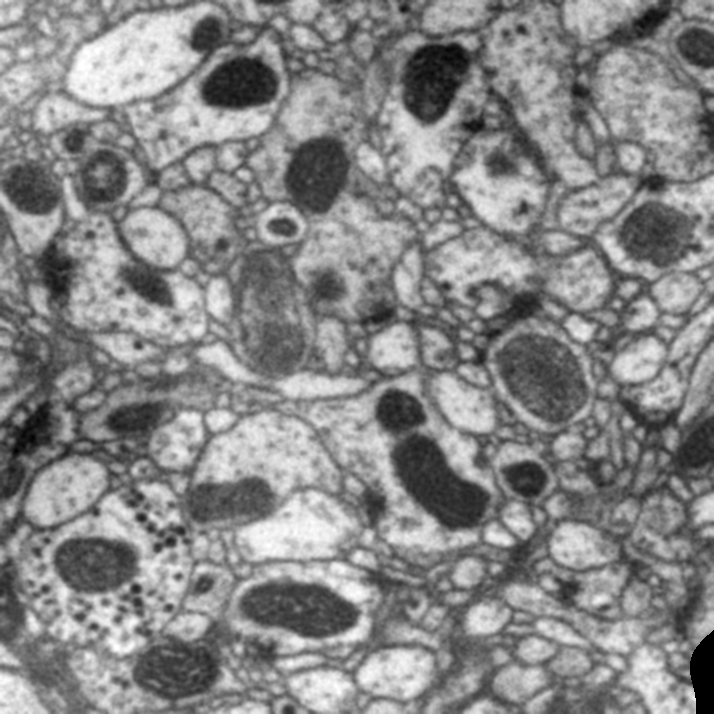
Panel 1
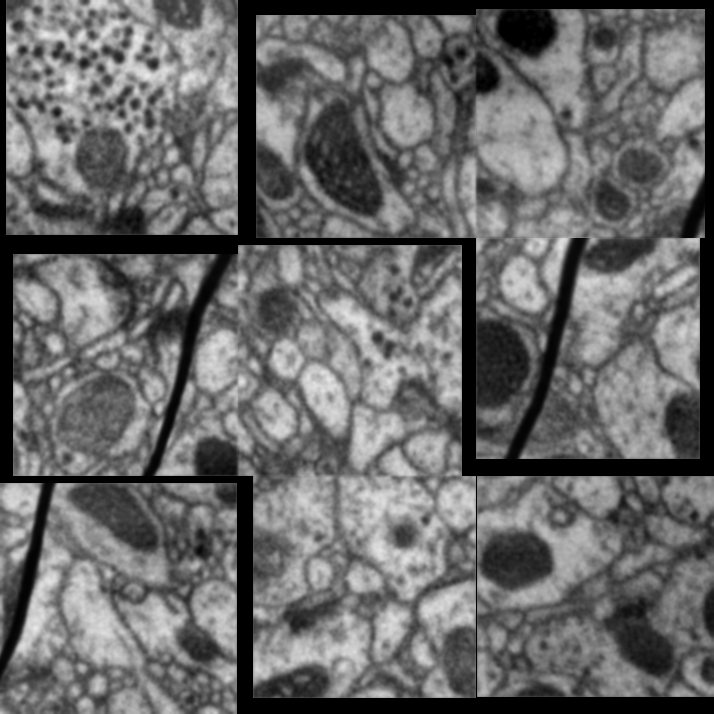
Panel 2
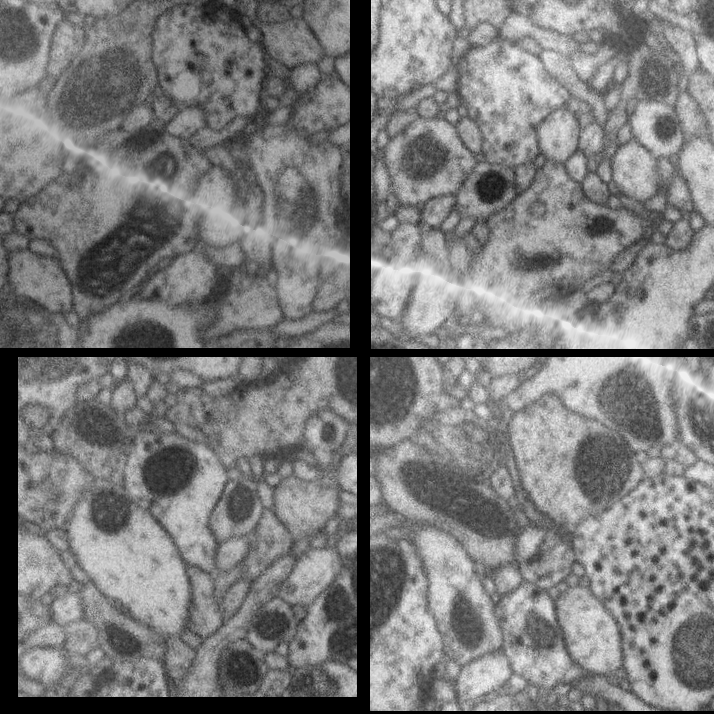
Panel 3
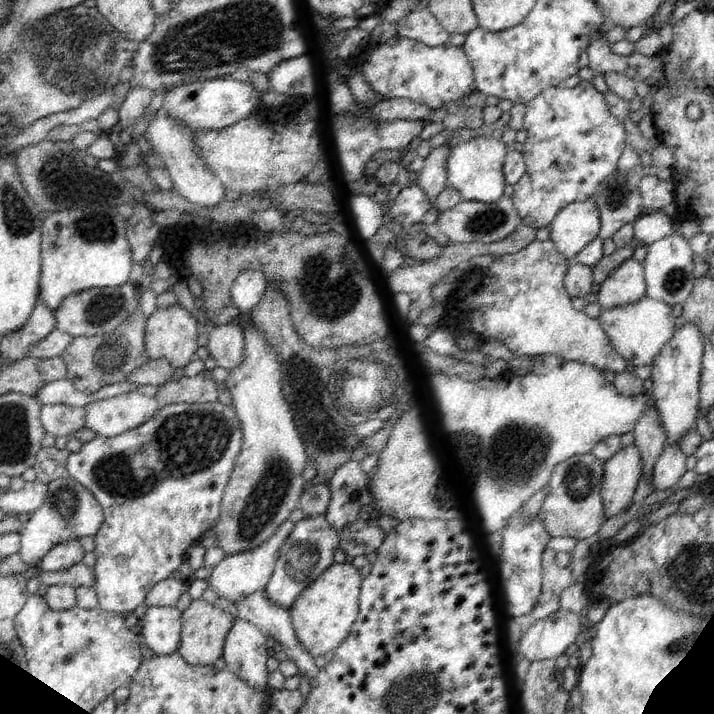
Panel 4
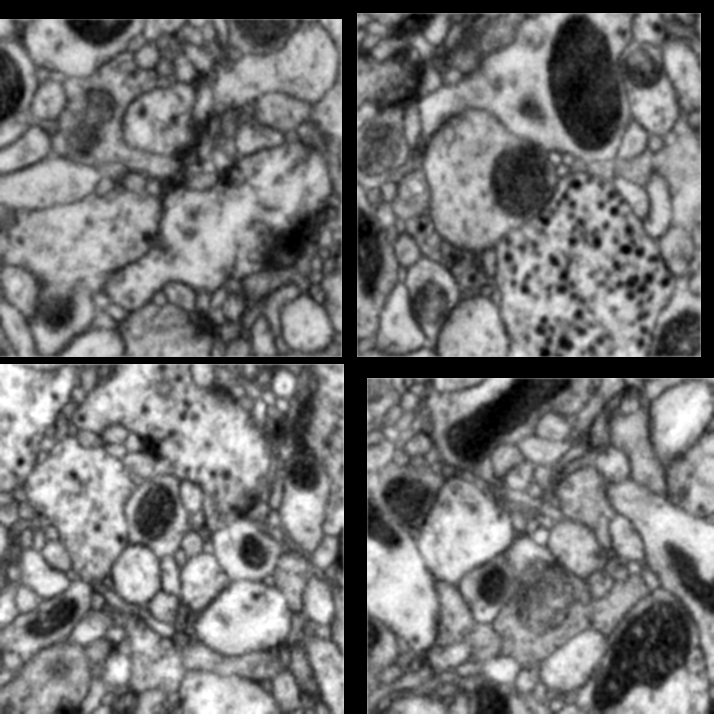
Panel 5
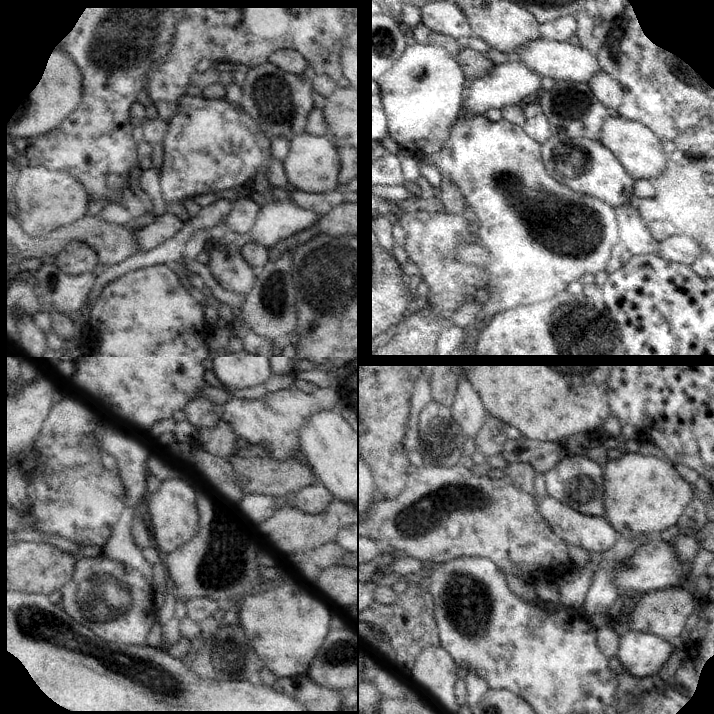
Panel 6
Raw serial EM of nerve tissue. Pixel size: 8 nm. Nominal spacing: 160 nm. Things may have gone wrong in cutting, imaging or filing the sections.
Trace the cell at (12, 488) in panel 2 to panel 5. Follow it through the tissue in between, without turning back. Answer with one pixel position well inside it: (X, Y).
(628, 544)

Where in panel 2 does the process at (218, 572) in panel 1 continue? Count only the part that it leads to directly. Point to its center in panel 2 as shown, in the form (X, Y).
(341, 232)

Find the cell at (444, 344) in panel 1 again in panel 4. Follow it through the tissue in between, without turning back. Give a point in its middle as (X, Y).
(411, 205)

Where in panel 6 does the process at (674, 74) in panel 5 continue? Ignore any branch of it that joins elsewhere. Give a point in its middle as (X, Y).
(641, 154)

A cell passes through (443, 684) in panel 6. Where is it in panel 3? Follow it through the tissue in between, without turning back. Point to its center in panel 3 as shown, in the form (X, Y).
(317, 569)

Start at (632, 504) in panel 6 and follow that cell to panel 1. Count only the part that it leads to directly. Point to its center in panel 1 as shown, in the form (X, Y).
(65, 490)

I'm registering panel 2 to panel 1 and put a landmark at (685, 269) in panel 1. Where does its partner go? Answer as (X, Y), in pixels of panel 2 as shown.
(431, 498)

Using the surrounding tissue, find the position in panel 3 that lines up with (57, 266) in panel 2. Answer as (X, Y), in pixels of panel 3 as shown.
(376, 8)

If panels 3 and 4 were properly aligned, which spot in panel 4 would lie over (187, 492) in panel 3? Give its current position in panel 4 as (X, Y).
(86, 265)

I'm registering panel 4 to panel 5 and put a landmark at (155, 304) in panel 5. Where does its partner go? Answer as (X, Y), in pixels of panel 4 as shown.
(288, 93)

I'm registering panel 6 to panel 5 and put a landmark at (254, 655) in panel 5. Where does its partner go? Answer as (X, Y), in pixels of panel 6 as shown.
(457, 106)

